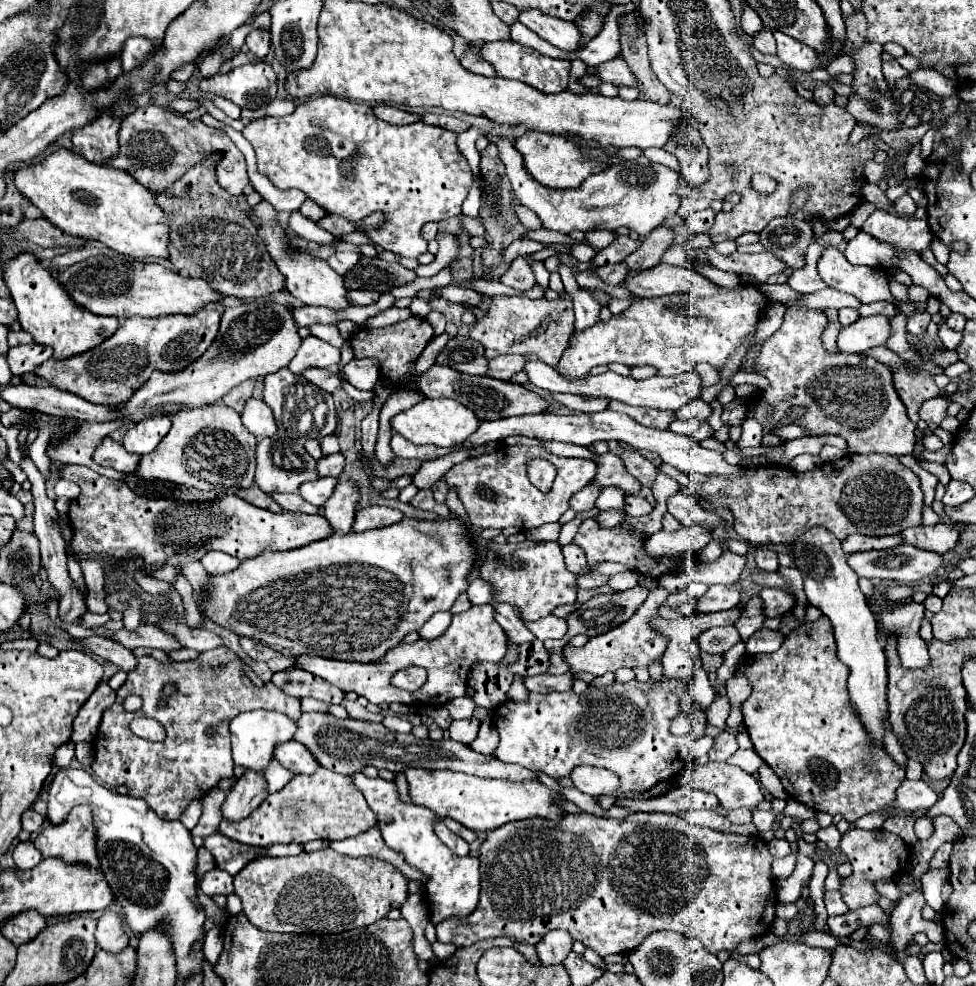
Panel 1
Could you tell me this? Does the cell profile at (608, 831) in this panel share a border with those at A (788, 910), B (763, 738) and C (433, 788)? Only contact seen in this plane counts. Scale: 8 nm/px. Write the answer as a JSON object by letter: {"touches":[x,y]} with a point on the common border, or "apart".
{"A":{"touches":[775,909]},"B":"apart","C":{"touches":[527,818]}}

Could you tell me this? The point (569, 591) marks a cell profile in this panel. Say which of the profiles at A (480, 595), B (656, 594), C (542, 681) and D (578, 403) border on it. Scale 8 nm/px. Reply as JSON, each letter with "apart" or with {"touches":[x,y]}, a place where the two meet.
{"A":{"touches":[490,586]},"B":"apart","C":"apart","D":"apart"}

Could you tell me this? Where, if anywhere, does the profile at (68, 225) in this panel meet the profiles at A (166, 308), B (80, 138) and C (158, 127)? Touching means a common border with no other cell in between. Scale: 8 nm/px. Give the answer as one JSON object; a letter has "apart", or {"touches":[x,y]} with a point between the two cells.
{"A":{"touches":[130,256]},"B":{"touches":[88,160]},"C":{"touches":[132,176]}}

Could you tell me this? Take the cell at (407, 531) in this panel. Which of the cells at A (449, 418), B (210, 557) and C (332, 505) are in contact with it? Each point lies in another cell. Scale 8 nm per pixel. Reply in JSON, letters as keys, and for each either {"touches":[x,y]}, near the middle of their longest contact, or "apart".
{"A":"apart","B":{"touches":[227,572]},"C":{"touches":[341,534]}}

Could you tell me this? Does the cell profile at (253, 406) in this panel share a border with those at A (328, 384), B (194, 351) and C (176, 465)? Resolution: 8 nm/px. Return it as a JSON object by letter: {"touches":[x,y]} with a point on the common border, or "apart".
{"A":"apart","B":"apart","C":{"touches":[247,428]}}

